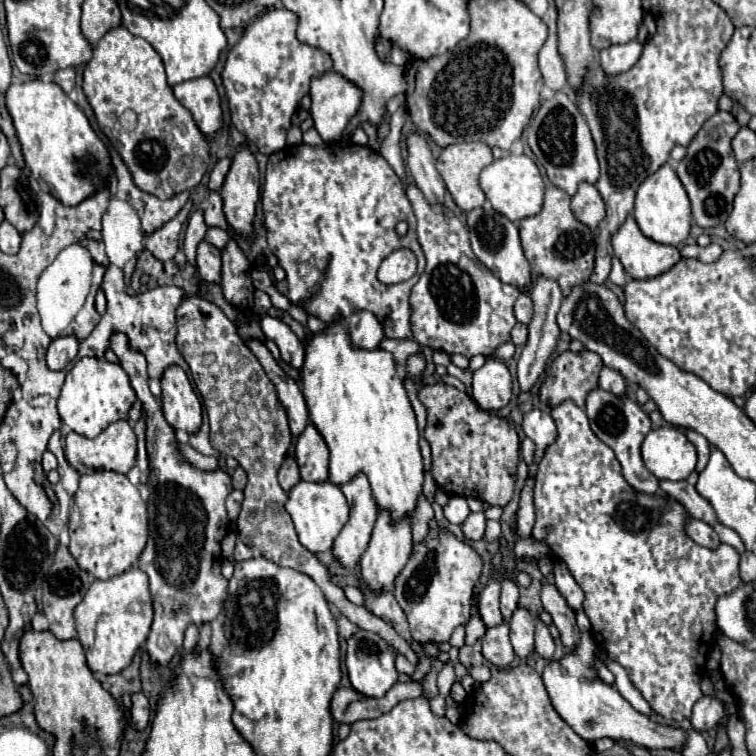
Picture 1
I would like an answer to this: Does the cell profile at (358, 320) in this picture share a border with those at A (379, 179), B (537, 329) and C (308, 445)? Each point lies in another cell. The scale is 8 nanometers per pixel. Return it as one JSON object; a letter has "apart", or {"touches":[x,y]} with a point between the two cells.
{"A":{"touches":[373,314]},"B":"apart","C":"apart"}

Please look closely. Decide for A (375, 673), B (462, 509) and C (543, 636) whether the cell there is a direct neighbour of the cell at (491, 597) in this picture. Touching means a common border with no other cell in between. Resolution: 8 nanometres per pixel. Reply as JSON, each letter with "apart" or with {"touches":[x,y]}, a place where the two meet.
{"A":"apart","B":"apart","C":"apart"}

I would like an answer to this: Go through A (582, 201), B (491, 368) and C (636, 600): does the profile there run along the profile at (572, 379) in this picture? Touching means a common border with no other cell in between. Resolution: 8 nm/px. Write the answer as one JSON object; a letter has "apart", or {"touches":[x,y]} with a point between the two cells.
{"A":"apart","B":"apart","C":{"touches":[570,401]}}

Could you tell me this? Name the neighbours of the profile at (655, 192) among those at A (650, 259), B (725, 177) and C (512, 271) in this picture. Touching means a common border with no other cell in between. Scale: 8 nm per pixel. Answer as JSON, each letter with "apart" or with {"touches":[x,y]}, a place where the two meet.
{"A":{"touches":[649,237]},"B":{"touches":[684,189]},"C":"apart"}

